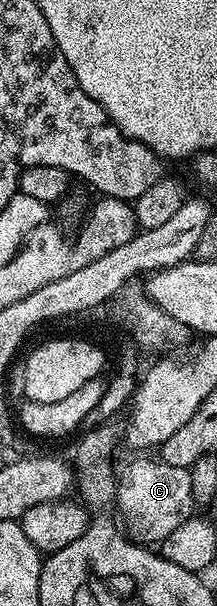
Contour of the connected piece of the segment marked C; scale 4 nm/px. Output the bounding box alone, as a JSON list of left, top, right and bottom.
[115,457,195,545]

